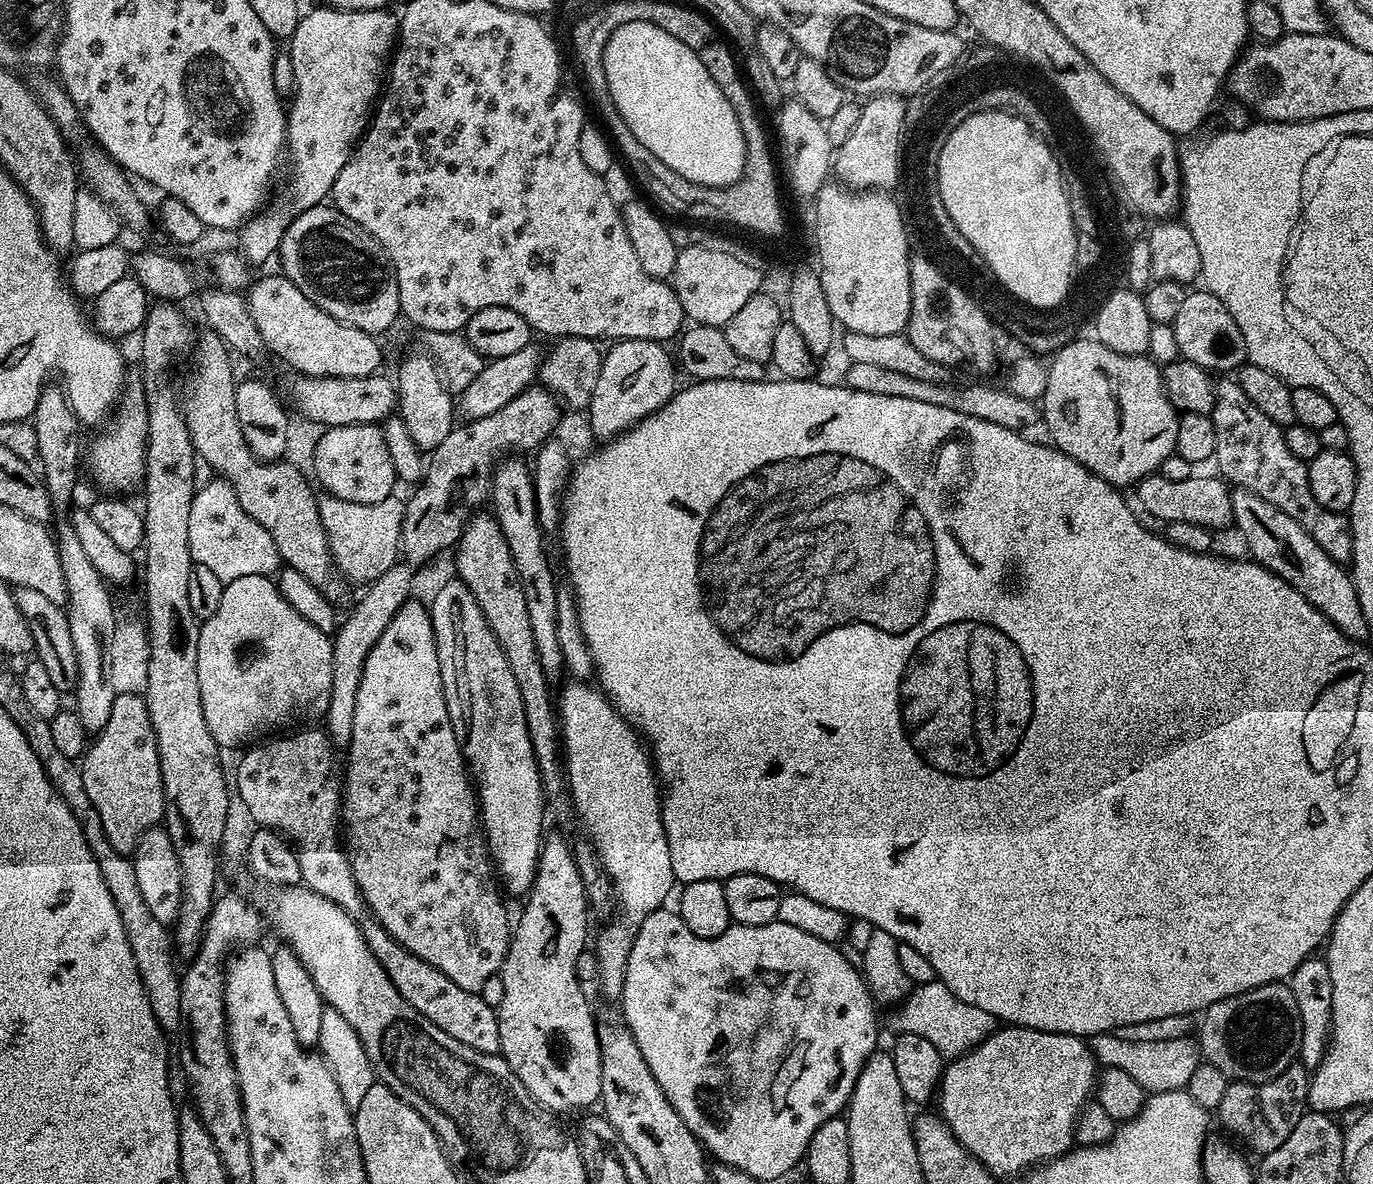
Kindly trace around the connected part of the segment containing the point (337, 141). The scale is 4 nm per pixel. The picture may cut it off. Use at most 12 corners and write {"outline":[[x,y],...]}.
{"outline":[[388,10],[305,11],[290,37],[297,209],[329,199],[398,39]]}

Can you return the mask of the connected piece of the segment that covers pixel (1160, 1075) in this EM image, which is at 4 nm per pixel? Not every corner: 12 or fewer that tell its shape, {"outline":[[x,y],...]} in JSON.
{"outline":[[1091,1037],[1097,1065],[1123,1070],[1148,1094],[1187,1089],[1197,1041]]}

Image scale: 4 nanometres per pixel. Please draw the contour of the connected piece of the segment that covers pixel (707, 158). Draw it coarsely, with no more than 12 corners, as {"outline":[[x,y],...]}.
{"outline":[[610,34],[606,86],[638,141],[707,188],[744,177],[738,114],[699,51]]}

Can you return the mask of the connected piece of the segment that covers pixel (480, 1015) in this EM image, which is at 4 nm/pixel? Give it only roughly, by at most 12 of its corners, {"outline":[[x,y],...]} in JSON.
{"outline":[[320,726],[253,743],[234,788],[294,842],[303,887],[359,918],[398,994],[499,1053],[496,1008],[365,914]]}

